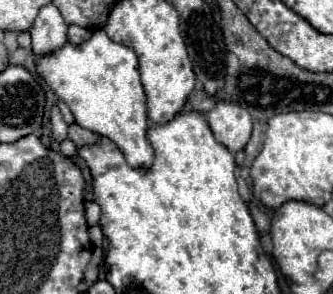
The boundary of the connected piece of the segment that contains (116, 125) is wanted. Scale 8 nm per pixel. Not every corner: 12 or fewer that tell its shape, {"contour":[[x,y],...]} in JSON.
{"contour":[[98,29],[40,57],[80,127],[152,167],[134,49]]}

